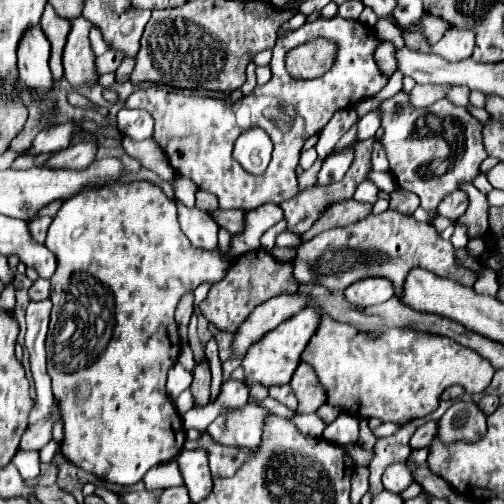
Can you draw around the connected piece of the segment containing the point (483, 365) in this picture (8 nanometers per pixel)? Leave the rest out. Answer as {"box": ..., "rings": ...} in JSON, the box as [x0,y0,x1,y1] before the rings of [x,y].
{"box":[303,312,495,426],"rings":[[[321,312],[321,324],[317,334],[313,334],[303,352],[303,362],[315,368],[319,382],[327,390],[331,406],[343,406],[355,418],[379,418],[383,422],[395,422],[399,426],[429,416],[439,406],[439,396],[445,388],[459,384],[465,388],[465,392],[479,394],[489,386],[495,373],[487,359],[471,352],[471,348],[455,344],[449,338],[407,328],[387,328],[383,338],[373,340],[367,334],[355,332],[355,328],[349,324],[331,320],[325,312]]]}

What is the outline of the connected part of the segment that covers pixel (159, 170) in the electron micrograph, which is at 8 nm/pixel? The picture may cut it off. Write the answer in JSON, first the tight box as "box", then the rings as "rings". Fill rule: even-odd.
{"box":[121,136,175,180],"rings":[[[123,136],[123,138],[121,138],[121,144],[123,144],[123,150],[125,150],[129,156],[137,158],[137,160],[141,162],[141,166],[153,170],[153,172],[155,172],[157,176],[161,176],[163,180],[171,180],[171,178],[175,176],[175,170],[171,168],[165,152],[163,152],[151,138],[147,138],[147,140],[143,140],[143,142],[135,142],[135,140],[131,140],[129,136]]]}

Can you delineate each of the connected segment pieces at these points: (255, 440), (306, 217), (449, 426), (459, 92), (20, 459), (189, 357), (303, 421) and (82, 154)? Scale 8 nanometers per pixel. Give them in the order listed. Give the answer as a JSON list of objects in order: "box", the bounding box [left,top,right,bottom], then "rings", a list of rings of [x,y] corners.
[{"box":[207,404,269,448],"rings":[[[249,404],[247,408],[239,408],[239,412],[225,412],[223,416],[217,416],[209,424],[207,432],[219,444],[253,448],[261,442],[265,416],[269,416],[265,408]]]},{"box":[281,140,375,234],"rings":[[[363,140],[363,142],[355,144],[357,146],[357,158],[351,164],[351,168],[347,170],[347,174],[343,176],[343,180],[339,180],[335,184],[329,184],[329,186],[319,186],[317,184],[317,186],[307,188],[307,190],[299,192],[299,196],[295,196],[295,198],[291,198],[291,200],[287,200],[287,202],[281,204],[281,208],[285,212],[285,220],[287,220],[287,230],[291,230],[295,234],[307,232],[329,206],[333,206],[337,202],[343,202],[343,200],[349,200],[353,196],[357,184],[361,184],[367,178],[367,172],[371,170],[371,150],[373,150],[373,142],[375,140]]]},{"box":[439,400,487,442],"rings":[[[457,400],[439,420],[439,442],[477,442],[487,432],[487,416],[475,402]]]},{"box":[447,86,469,106],"rings":[[[451,86],[447,96],[447,100],[459,104],[459,106],[467,106],[469,104],[469,88],[463,88],[463,86]]]},{"box":[12,450,40,480],"rings":[[[38,450],[18,451],[12,459],[24,480],[34,479],[40,474]]]},{"box":[179,343,196,372],"rings":[[[187,343],[182,344],[181,346],[179,362],[181,362],[181,364],[183,364],[183,366],[185,366],[185,368],[187,368],[187,370],[190,372],[192,372],[196,366],[193,352]]]},{"box":[293,414,327,436],"rings":[[[297,414],[295,418],[293,418],[293,422],[295,422],[295,426],[299,428],[299,430],[303,430],[303,434],[309,434],[309,436],[321,436],[323,434],[323,430],[327,428],[327,422],[323,422],[317,414]]]},{"box":[45,142,97,170],"rings":[[[79,142],[63,152],[57,152],[51,160],[45,162],[47,168],[71,168],[71,170],[81,170],[95,160],[97,154],[97,142]]]}]

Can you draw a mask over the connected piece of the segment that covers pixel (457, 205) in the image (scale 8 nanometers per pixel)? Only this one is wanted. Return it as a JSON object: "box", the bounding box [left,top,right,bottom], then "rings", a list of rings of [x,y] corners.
{"box":[439,190,467,222],"rings":[[[461,190],[451,192],[449,196],[445,196],[439,204],[439,216],[449,218],[451,222],[455,222],[463,212],[467,210],[467,194]]]}

